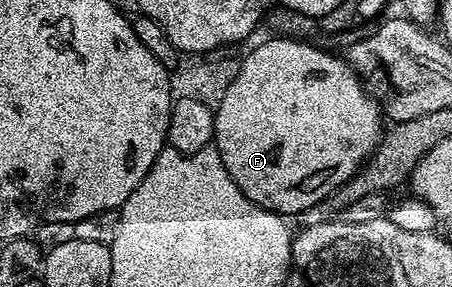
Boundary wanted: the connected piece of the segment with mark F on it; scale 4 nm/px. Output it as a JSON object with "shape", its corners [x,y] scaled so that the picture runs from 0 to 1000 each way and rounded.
{"shape":[[[591,139],[549,178],[524,272],[498,314],[498,341],[489,341],[473,397],[471,512],[489,537],[507,620],[524,634],[542,690],[628,760],[650,756],[710,704],[719,676],[783,613],[827,530],[852,446],[836,348],[812,317],[765,206],[712,181],[670,139]]]}

